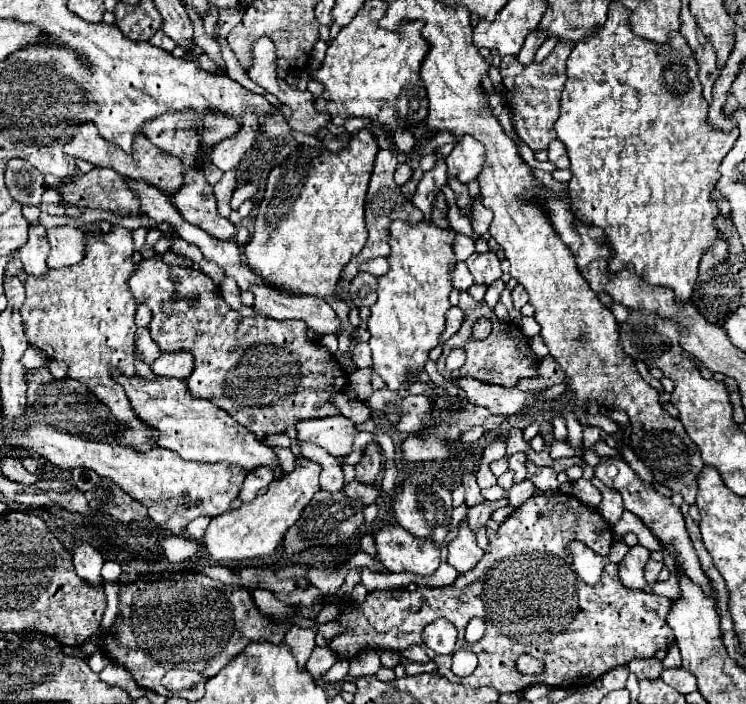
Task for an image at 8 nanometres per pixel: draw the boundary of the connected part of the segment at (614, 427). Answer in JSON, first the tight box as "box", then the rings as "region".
{"box":[586,413,619,434],"region":[[[598,413],[598,415],[586,415],[586,425],[592,425],[592,427],[598,427],[598,429],[602,429],[602,431],[606,431],[607,434],[613,434],[619,430],[618,424],[610,419],[610,417],[606,417],[606,415],[602,415],[602,413]]]}

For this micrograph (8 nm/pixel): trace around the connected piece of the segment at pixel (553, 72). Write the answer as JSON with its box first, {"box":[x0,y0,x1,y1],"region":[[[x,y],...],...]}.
{"box":[500,45,574,149],"region":[[[556,45],[542,63],[524,65],[516,57],[502,57],[500,74],[504,84],[504,99],[512,109],[512,125],[518,137],[532,149],[548,149],[556,139],[554,123],[560,115],[560,93],[566,81],[566,59],[574,45]]]}

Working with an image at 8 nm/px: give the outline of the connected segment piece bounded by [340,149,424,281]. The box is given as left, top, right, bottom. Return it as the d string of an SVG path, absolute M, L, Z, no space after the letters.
M380 149L376 155L376 163L374 163L374 173L370 179L370 187L368 187L368 195L366 195L366 229L368 229L368 241L364 245L364 249L342 269L340 279L344 281L352 281L358 275L358 265L362 261L374 259L374 257L388 257L390 255L390 247L388 247L388 223L394 219L402 219L406 223L420 223L424 219L422 211L416 209L402 193L400 187L394 181L394 171L396 171L396 155L390 151Z

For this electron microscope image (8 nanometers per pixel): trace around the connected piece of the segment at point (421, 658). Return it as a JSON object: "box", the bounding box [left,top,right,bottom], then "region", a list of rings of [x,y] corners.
{"box":[402,645,430,663],"region":[[[412,645],[410,649],[406,649],[406,653],[402,653],[402,657],[408,659],[408,661],[418,661],[418,663],[428,663],[430,661],[426,651],[422,647],[418,647],[418,645]]]}

